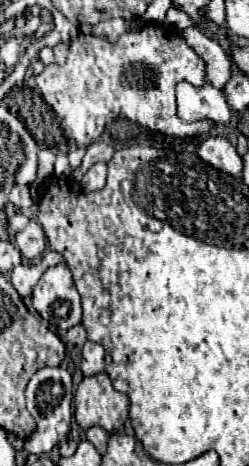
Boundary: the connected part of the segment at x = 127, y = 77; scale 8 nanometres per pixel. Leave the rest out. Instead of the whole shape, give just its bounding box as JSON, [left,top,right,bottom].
[36,23,214,147]

